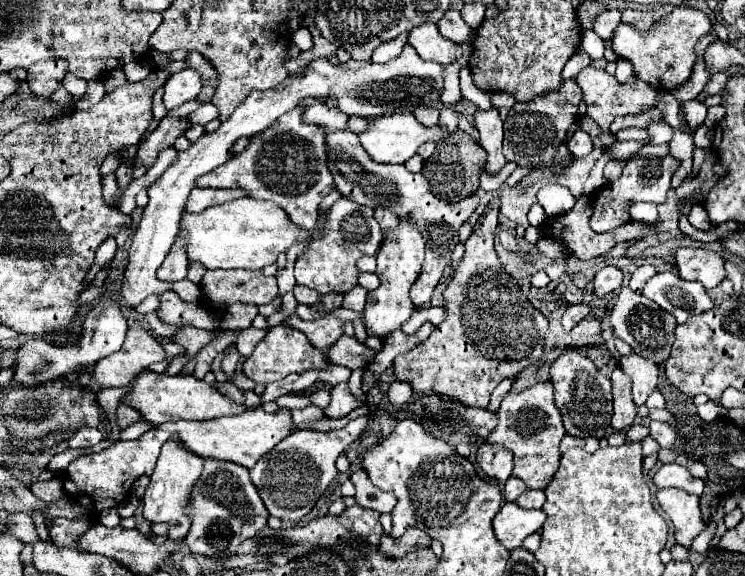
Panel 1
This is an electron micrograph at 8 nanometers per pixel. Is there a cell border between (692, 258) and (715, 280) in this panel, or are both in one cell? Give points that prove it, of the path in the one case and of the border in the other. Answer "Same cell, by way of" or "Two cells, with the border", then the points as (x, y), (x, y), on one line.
Same cell, by way of (704, 268)

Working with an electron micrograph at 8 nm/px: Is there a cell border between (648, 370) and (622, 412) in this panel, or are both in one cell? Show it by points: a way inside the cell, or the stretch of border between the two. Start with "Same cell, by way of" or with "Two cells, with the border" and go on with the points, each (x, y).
Two cells, with the border (618, 367), (623, 372), (625, 372), (625, 374), (628, 374), (632, 378), (633, 400), (637, 407)

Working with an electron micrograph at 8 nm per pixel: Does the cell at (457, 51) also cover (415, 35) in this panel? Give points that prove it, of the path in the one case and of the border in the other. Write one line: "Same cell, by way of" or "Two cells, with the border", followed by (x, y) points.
Same cell, by way of (435, 49)

